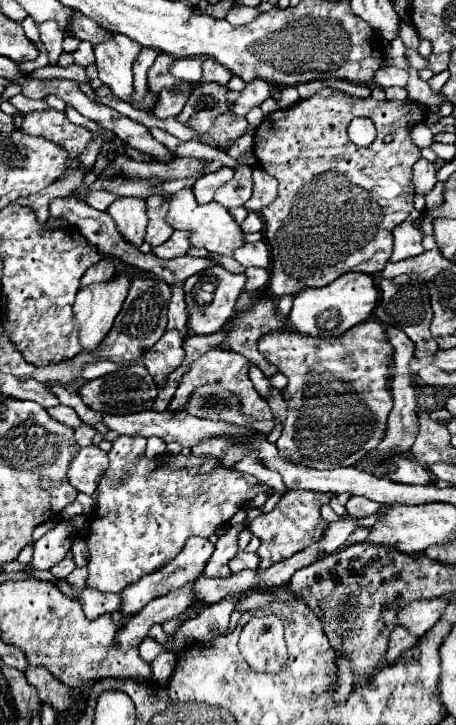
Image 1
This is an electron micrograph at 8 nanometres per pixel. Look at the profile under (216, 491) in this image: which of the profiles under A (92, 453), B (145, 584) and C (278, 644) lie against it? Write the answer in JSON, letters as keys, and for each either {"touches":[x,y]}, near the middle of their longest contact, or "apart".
{"A":{"touches":[104,472]},"B":{"touches":[166,562]},"C":"apart"}

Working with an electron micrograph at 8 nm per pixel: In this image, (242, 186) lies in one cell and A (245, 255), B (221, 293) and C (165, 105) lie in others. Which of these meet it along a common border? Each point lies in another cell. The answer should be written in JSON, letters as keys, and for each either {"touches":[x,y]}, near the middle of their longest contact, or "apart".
{"A":"apart","B":"apart","C":"apart"}

